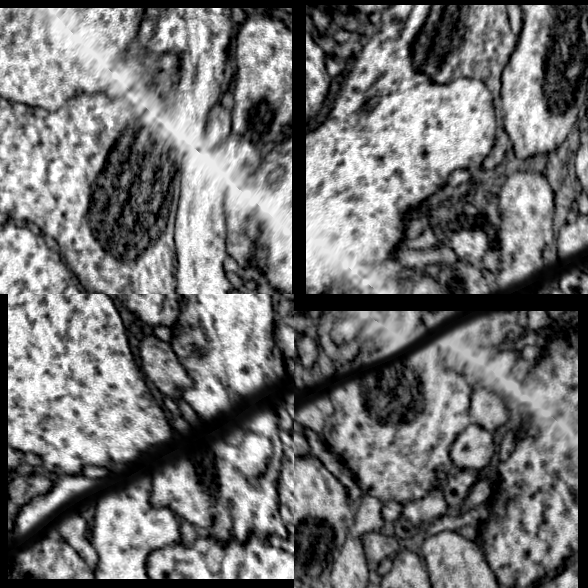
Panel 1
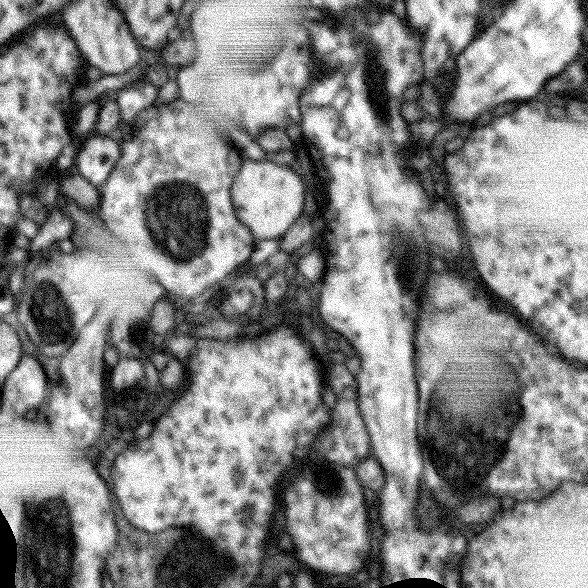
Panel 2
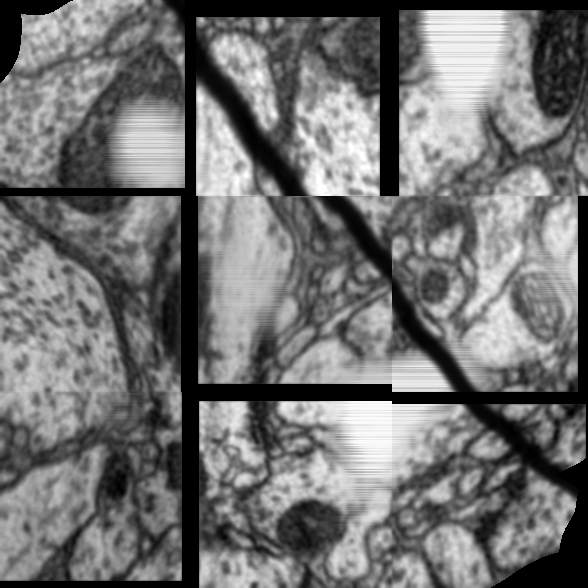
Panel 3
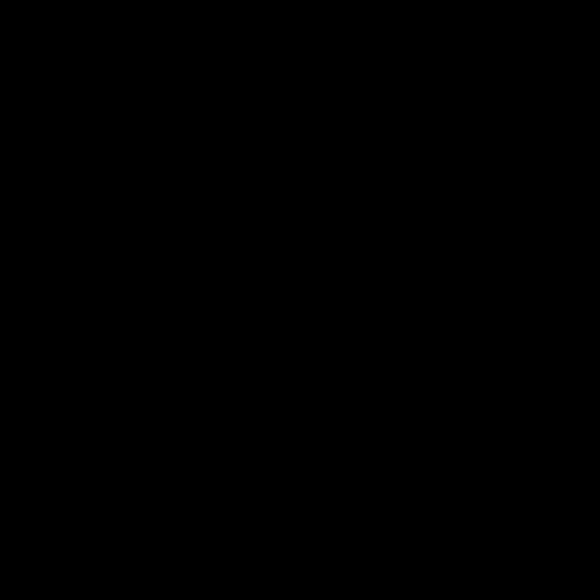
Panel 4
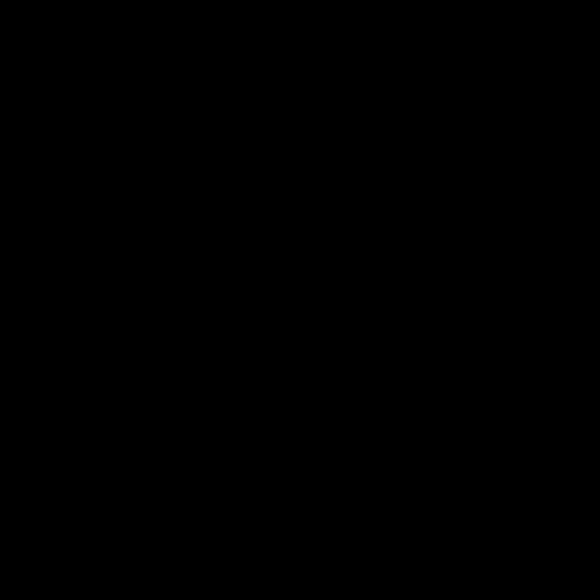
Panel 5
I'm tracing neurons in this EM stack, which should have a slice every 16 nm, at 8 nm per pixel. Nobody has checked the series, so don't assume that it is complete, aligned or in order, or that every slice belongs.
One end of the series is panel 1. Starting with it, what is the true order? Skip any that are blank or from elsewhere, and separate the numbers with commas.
1, 2, 3

